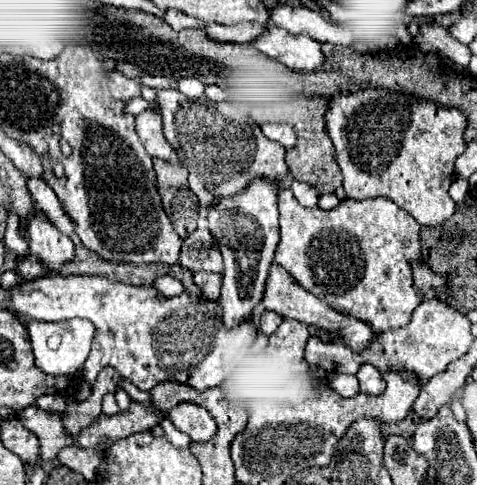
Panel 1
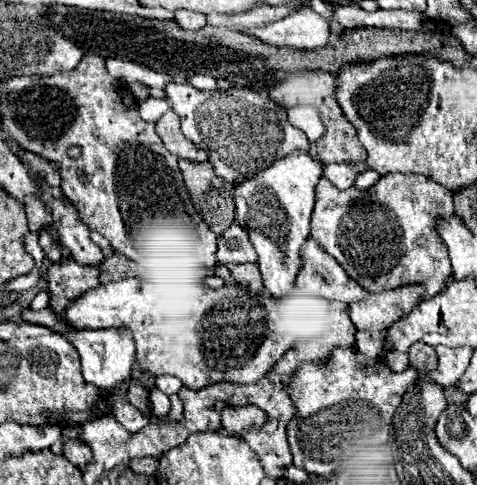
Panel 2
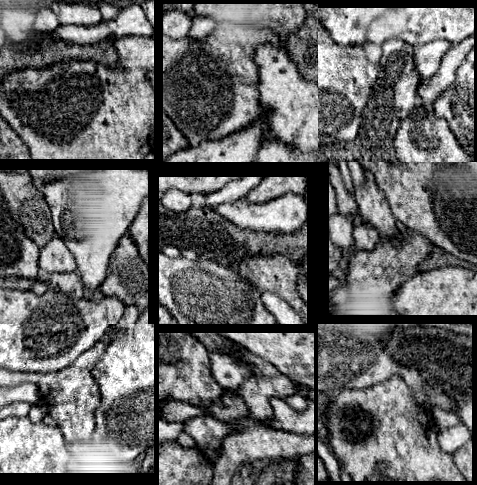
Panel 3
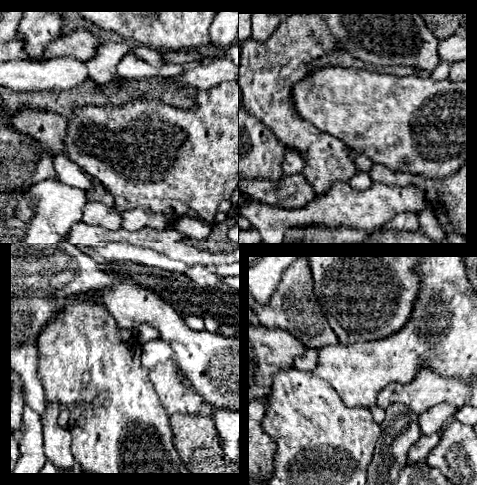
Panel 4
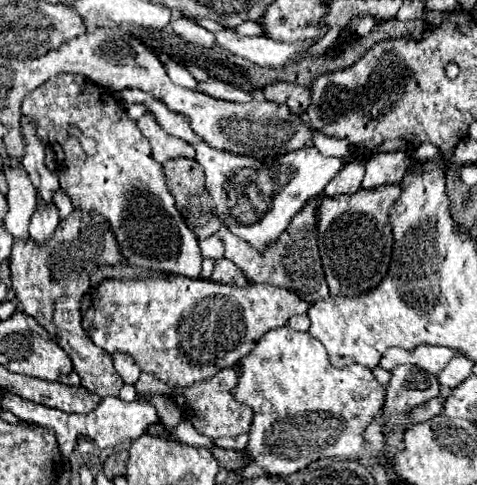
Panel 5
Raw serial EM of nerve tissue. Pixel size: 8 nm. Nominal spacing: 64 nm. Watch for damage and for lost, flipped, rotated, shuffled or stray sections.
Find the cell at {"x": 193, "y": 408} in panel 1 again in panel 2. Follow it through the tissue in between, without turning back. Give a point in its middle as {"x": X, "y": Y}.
{"x": 236, "y": 419}

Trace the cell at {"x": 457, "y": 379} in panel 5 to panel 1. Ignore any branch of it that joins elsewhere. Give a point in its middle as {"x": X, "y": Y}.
{"x": 292, "y": 429}

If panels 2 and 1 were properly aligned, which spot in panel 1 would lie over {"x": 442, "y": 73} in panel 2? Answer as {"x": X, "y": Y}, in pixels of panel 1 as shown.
{"x": 424, "y": 104}

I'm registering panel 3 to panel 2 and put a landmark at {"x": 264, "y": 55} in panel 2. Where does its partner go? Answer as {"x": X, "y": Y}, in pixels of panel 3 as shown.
{"x": 241, "y": 236}

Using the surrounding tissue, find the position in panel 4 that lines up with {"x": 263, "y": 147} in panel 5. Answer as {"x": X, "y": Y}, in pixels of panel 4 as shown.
{"x": 15, "y": 174}

